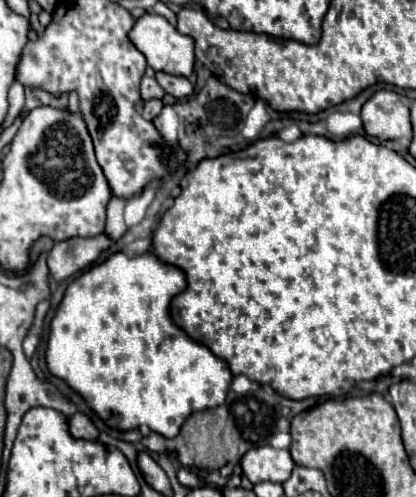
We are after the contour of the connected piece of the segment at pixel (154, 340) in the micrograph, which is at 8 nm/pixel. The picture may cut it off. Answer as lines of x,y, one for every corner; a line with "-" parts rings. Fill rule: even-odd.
117,252
103,264
95,264
67,286
63,300
49,324
45,350
49,372
79,392
89,408
109,428
127,432
139,426
149,426
151,432
157,432
165,438
177,436
189,414
221,406
233,380
225,360
213,356
209,348
197,344
173,324
169,316
169,302
185,288
187,280
183,270
161,262
149,252
133,258

